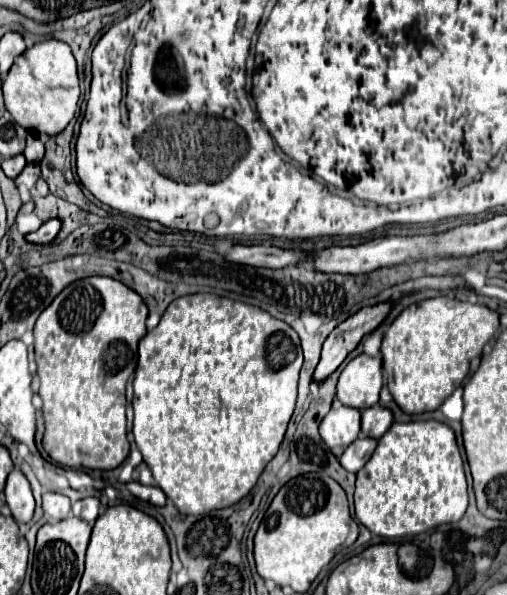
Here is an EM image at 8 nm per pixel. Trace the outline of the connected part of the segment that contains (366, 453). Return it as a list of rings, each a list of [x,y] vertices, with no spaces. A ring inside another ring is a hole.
[[[362,435],[346,447],[346,451],[340,457],[340,465],[350,473],[358,473],[366,465],[366,461],[372,457],[374,449],[376,449],[376,441]]]

